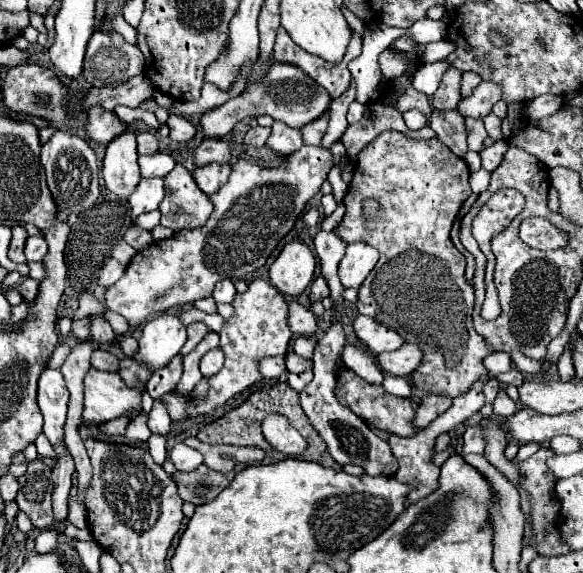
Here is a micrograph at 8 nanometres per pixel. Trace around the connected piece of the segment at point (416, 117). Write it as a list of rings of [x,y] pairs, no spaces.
[[[406,111],[404,113],[404,121],[406,121],[406,125],[410,127],[410,129],[422,129],[424,125],[426,125],[426,115],[422,115],[420,111]]]

